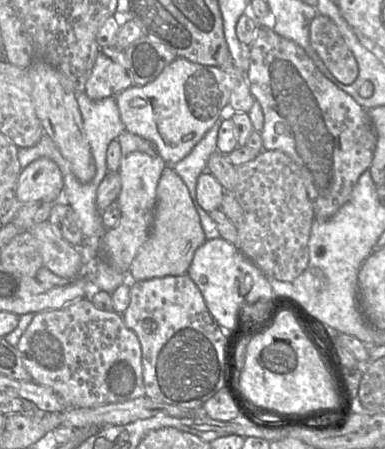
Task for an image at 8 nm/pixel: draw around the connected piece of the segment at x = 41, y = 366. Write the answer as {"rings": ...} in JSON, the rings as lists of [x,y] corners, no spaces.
{"rings":[[[88,297],[78,299],[73,303],[67,303],[65,306],[59,309],[46,310],[43,312],[36,313],[32,321],[20,337],[20,340],[16,345],[16,349],[20,352],[22,363],[25,369],[32,377],[32,381],[42,386],[51,388],[62,398],[64,403],[67,405],[67,408],[94,407],[99,405],[124,402],[145,396],[141,364],[141,347],[136,334],[125,326],[122,314],[119,314],[114,310],[99,310],[93,305],[93,303],[89,300]]]}

